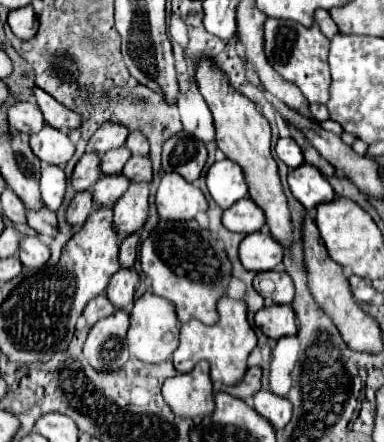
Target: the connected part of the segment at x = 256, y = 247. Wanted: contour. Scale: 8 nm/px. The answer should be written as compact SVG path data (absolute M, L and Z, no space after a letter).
M264 231L250 233L240 243L240 261L250 271L270 271L282 263L282 245Z

